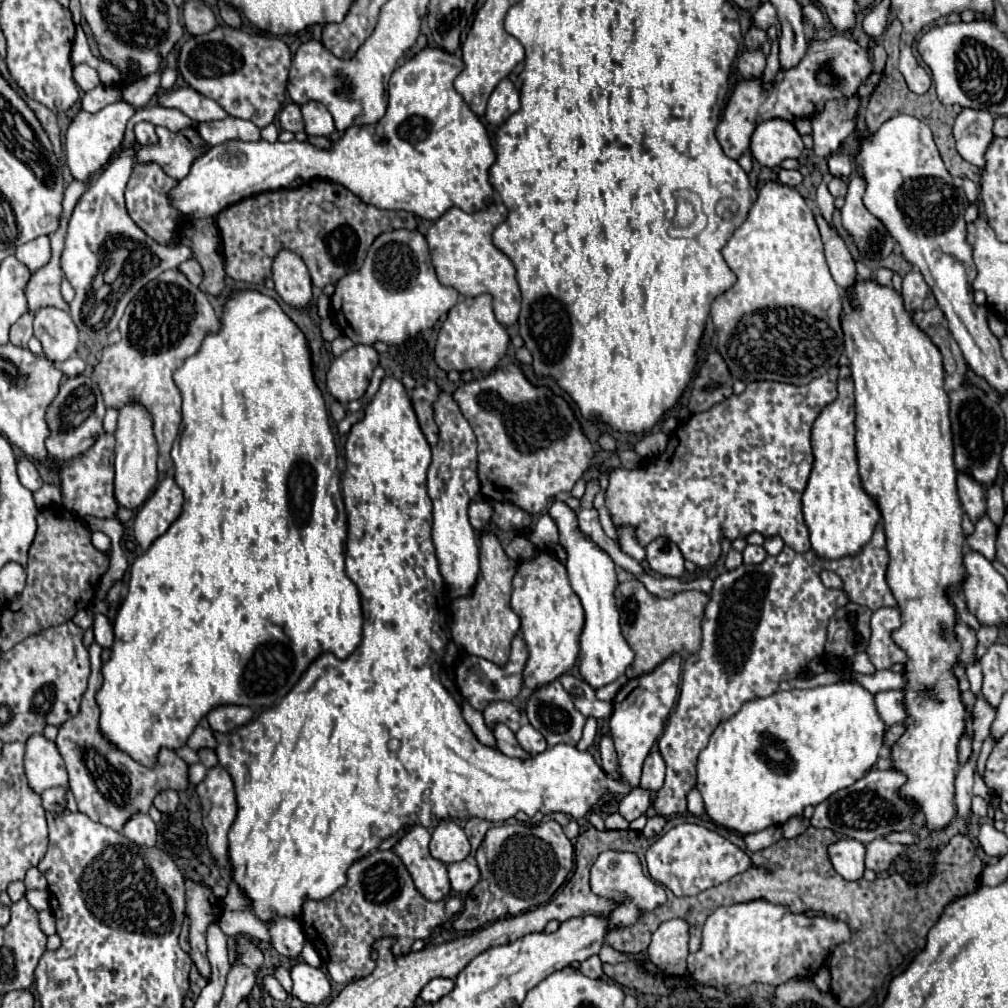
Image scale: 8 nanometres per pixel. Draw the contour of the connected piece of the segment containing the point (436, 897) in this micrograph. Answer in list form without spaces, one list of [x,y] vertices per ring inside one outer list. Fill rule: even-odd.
[[[416,825],[410,829],[410,833],[400,837],[400,841],[394,845],[394,851],[410,871],[418,891],[430,901],[442,901],[444,897],[450,895],[452,887],[446,875],[446,865],[430,855],[428,843],[430,843],[428,829]]]

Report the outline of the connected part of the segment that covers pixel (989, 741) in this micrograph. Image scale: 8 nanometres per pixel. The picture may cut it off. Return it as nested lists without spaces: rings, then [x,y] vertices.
[[[988,736],[983,742],[983,745],[977,760],[977,771],[980,776],[983,776],[983,773],[986,767],[986,762],[995,744],[996,744],[996,741],[992,736]]]

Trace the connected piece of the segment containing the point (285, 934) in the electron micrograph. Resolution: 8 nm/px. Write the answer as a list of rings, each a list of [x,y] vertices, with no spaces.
[[[276,919],[276,921],[268,923],[268,929],[272,935],[272,945],[280,955],[284,955],[288,959],[300,959],[306,937],[304,937],[304,931],[298,921]]]

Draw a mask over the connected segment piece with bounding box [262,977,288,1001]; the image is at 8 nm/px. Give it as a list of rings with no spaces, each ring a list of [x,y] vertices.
[[[264,977],[262,985],[264,985],[264,989],[268,991],[268,995],[272,995],[274,999],[278,999],[278,1001],[286,1001],[288,993],[282,989],[282,985],[280,985],[274,977]]]

